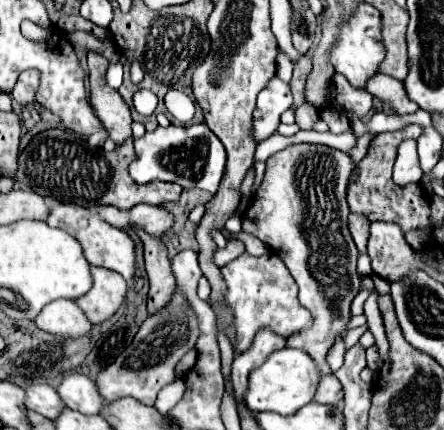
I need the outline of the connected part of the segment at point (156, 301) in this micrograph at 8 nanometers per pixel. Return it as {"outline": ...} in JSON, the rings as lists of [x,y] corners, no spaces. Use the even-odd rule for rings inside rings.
{"outline":[[[136,228],[136,234],[144,242],[144,260],[146,260],[146,272],[150,280],[150,294],[148,294],[148,312],[156,312],[164,308],[174,290],[176,290],[176,280],[170,268],[168,260],[168,250],[160,238],[150,236],[142,228]]]}

